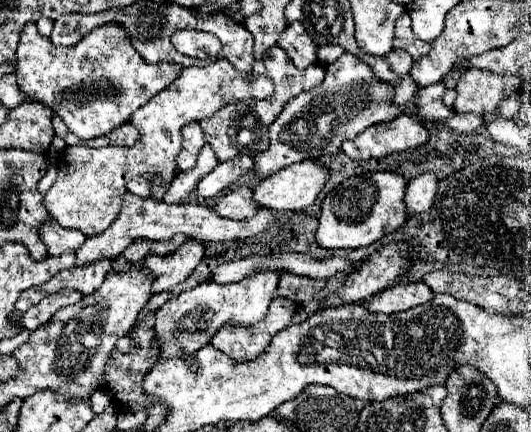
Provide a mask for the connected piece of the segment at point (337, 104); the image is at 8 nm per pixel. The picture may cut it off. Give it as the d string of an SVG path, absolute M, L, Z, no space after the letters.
M343 53L335 63L327 65L325 79L319 87L289 99L281 115L271 123L269 149L253 155L253 177L257 181L279 171L285 165L301 159L319 159L341 151L341 143L355 139L367 127L391 121L401 113L401 107L393 103L389 83L371 75L371 69L351 53Z

